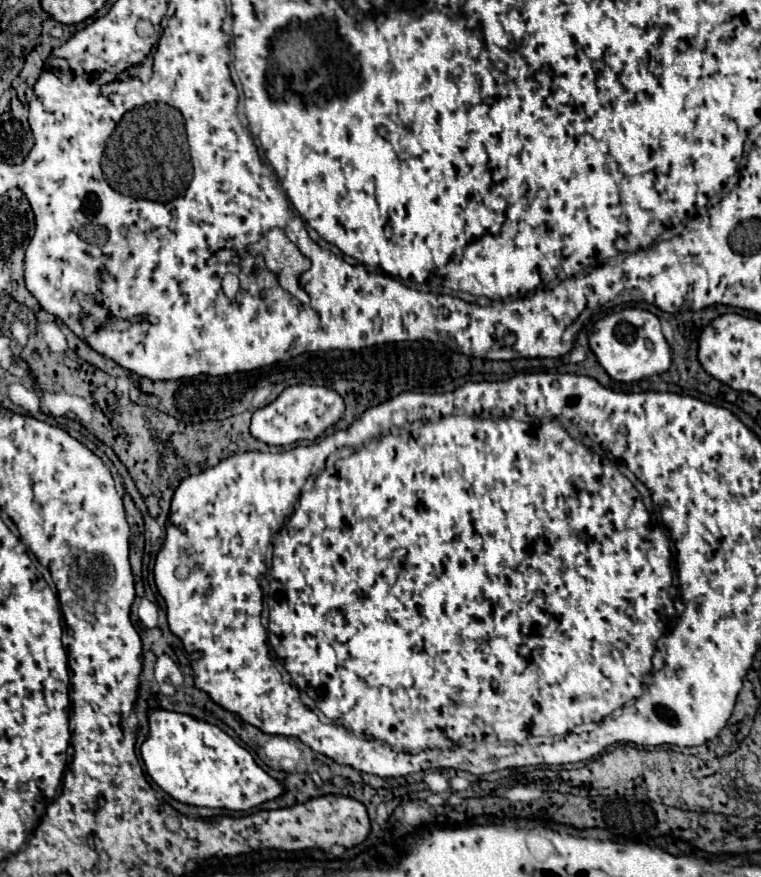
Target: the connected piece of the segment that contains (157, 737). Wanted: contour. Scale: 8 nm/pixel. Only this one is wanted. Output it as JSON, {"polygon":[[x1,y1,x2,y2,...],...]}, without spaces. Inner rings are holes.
{"polygon":[[162,708,150,710,150,736,142,744,142,758,148,774,164,792,192,806,244,812,284,792,284,786,270,778,254,762,250,752,238,746,226,732,188,714]]}

